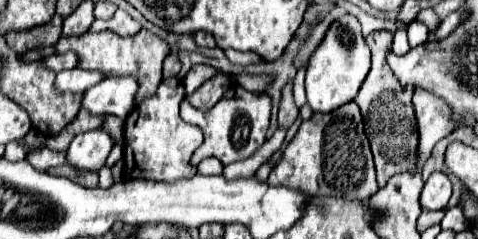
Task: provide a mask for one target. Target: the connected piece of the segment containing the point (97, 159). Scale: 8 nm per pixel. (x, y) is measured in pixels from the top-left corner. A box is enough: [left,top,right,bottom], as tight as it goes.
[66,129,112,171]

